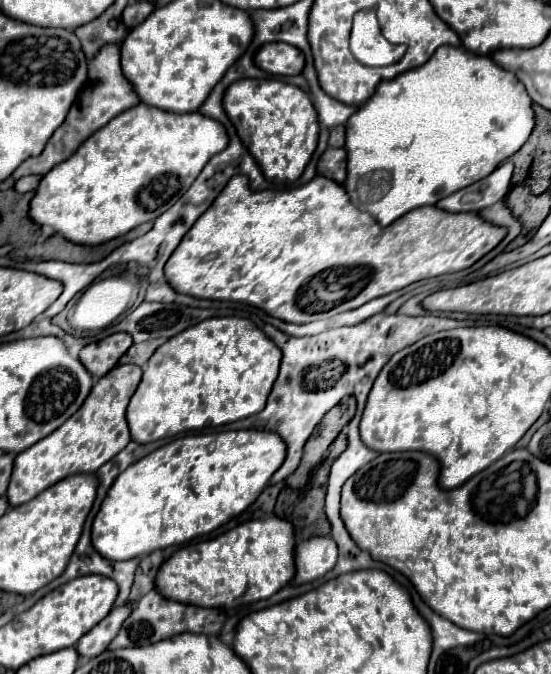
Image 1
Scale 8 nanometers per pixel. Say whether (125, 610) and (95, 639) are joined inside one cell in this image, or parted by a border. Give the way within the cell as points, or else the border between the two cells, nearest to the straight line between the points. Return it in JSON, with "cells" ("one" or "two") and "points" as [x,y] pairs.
{"cells":"one","points":[[114,628]]}

